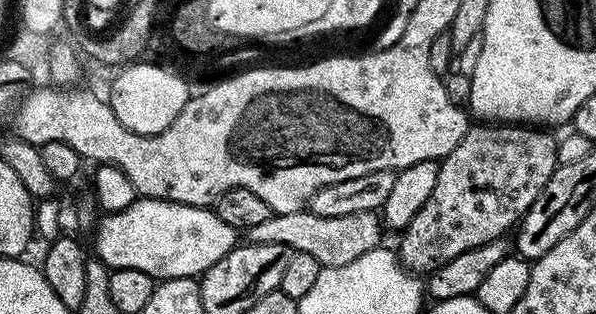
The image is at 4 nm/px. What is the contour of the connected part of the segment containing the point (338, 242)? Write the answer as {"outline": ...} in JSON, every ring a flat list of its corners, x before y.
{"outline":[[311,209,298,212,273,214,270,220,258,224,246,231,248,242,258,244,286,244,293,252,306,252,306,256,314,256,321,267,341,266,358,260,358,256,366,256,366,252,377,249,381,245,380,230,382,222,373,212,350,212,350,216,318,216]]}

